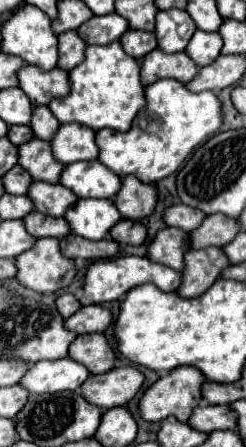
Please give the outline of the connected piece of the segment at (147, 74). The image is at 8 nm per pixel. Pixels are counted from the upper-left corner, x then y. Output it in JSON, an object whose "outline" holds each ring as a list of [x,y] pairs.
{"outline":[[[158,49],[150,51],[140,61],[140,77],[144,85],[156,83],[158,79],[176,79],[188,83],[198,73],[198,67],[192,65],[192,59],[186,53],[160,53]]]}

